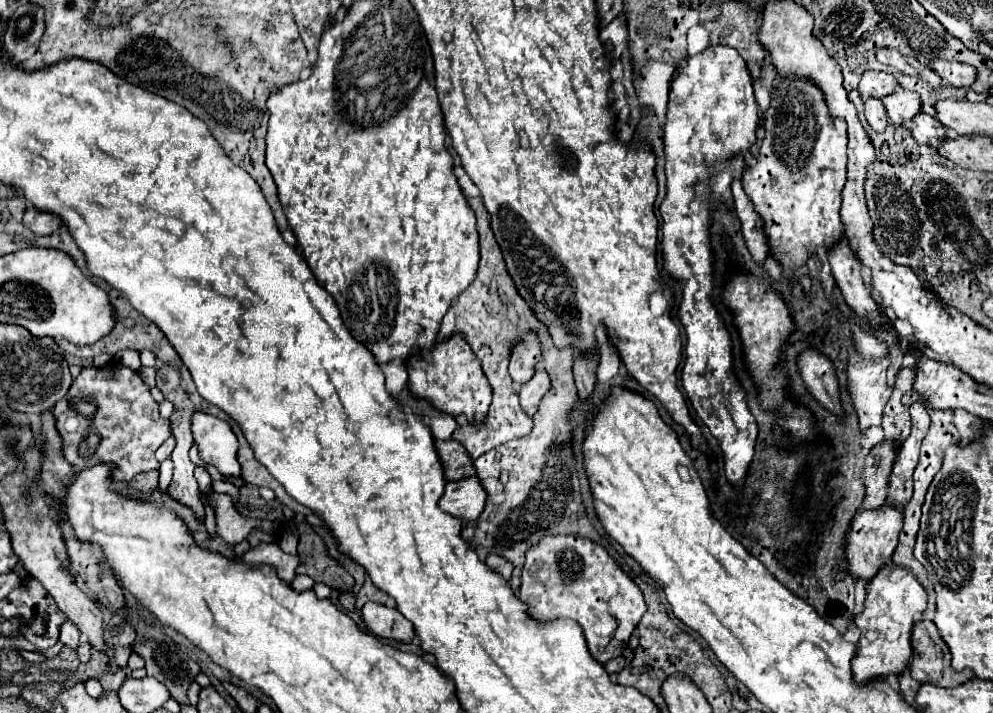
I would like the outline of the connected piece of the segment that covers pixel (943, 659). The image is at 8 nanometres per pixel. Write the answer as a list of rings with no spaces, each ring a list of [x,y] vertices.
[[[920,620],[914,624],[912,648],[914,654],[910,660],[910,674],[918,682],[928,682],[936,686],[958,686],[974,676],[974,672],[956,672],[950,666],[948,646],[930,620]]]

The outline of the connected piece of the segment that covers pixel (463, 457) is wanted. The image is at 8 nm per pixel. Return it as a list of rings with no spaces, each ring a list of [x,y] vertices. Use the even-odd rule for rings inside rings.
[[[436,440],[436,450],[438,450],[438,456],[444,464],[446,480],[462,480],[462,478],[476,474],[476,468],[470,460],[470,454],[466,452],[466,448],[460,442]]]

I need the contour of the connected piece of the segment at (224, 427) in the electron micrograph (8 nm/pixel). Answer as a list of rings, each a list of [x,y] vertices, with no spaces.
[[[194,412],[192,436],[204,462],[226,476],[240,476],[240,464],[236,460],[238,440],[228,422],[204,412]]]

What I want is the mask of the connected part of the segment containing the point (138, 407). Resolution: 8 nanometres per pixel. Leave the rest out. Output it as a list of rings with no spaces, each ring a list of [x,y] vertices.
[[[108,362],[106,366],[84,366],[80,376],[72,382],[68,394],[58,400],[58,404],[52,408],[56,416],[56,426],[62,436],[62,452],[64,458],[78,470],[96,466],[96,464],[112,464],[112,480],[132,480],[138,472],[156,470],[158,462],[154,458],[154,452],[158,446],[172,434],[168,420],[160,418],[158,414],[158,402],[152,398],[150,388],[142,382],[142,378],[132,372],[122,362]]]

